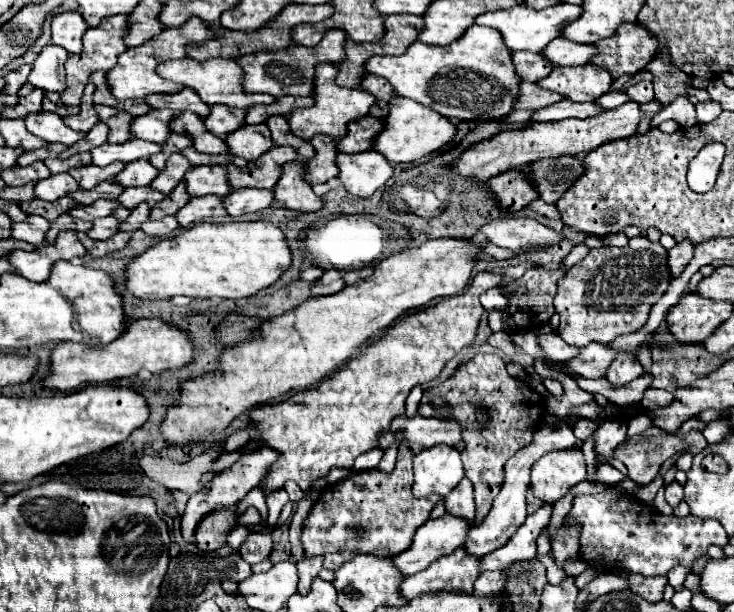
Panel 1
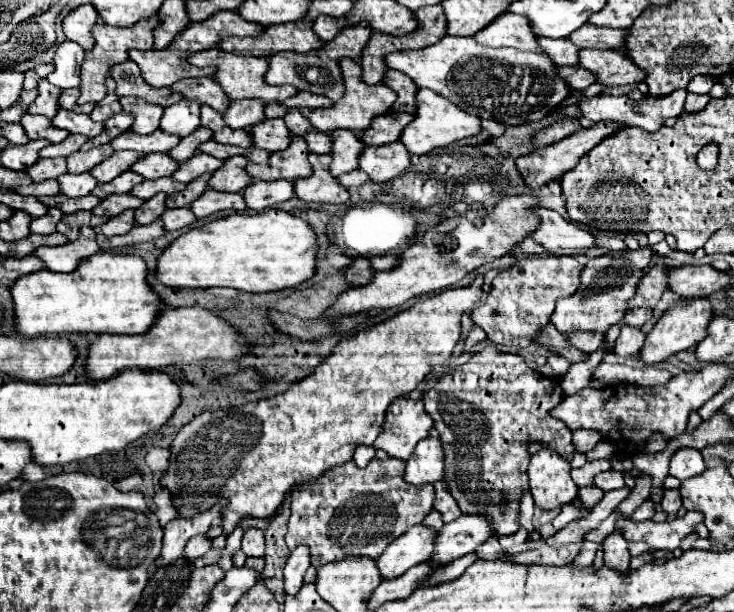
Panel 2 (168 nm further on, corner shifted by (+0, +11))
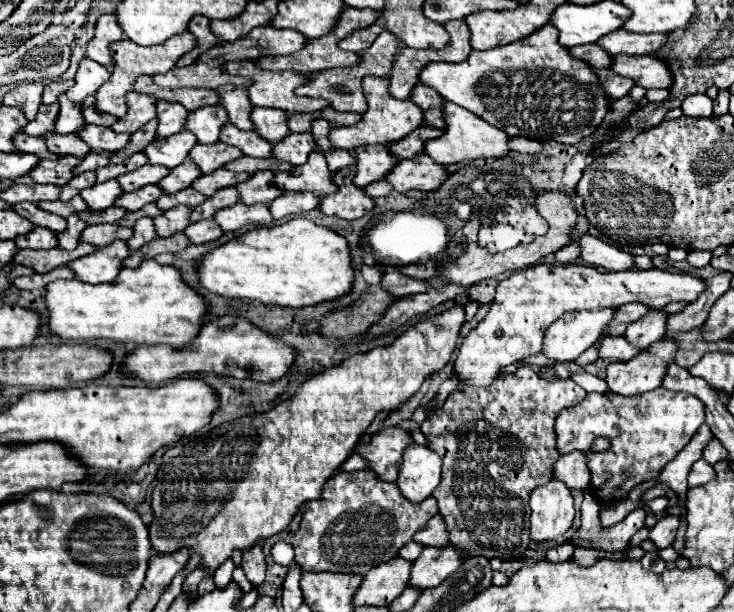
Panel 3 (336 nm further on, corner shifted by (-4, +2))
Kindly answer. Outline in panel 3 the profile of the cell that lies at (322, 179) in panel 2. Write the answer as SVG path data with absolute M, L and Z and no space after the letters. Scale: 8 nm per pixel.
M348 166L348 168L334 172L332 180L338 186L338 190L334 194L320 196L318 208L322 214L354 220L354 218L360 218L374 208L372 198L368 198L360 188L350 184L350 174L354 174L354 172L356 172L354 166Z

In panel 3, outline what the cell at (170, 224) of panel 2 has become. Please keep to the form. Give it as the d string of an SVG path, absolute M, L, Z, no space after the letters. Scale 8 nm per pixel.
M200 220L200 222L194 222L190 224L184 234L188 236L188 240L192 244L204 244L204 242L212 242L216 238L222 236L222 230L216 228L216 222L214 220Z

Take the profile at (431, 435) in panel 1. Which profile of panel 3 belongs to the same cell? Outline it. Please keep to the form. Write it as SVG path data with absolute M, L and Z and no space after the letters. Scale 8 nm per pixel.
M388 426L372 434L368 446L360 446L360 454L370 462L370 468L386 478L388 482L396 480L402 464L402 454L408 446L414 444L414 438L408 430L400 426Z

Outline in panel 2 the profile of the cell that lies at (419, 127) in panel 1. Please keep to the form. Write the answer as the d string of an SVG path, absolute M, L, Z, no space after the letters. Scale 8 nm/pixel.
M420 89L416 95L416 103L418 103L418 111L414 115L414 121L402 131L402 137L400 137L400 141L408 147L412 155L426 155L434 149L446 147L464 137L474 137L482 131L480 117L468 115L458 105L454 105L452 101L448 101L446 97L440 97L430 89Z

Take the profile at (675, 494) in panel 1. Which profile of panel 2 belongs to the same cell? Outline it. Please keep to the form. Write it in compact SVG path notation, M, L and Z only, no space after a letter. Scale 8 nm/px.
M678 489L666 491L666 493L664 493L664 499L662 499L662 509L664 509L668 515L674 515L674 513L680 511L680 507L682 507L680 491L678 491Z

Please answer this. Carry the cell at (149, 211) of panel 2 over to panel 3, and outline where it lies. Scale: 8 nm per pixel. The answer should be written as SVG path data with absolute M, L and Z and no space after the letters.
M180 204L180 206L176 206L172 210L166 210L160 216L156 216L154 218L154 226L156 226L158 236L168 236L168 234L182 232L184 226L190 224L188 214L190 214L190 208L184 206L184 204Z

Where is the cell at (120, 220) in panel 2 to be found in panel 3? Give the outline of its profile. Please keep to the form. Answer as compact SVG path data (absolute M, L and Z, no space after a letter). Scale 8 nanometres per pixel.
M140 218L136 224L134 224L134 236L130 240L126 240L126 246L128 250L138 250L140 246L148 244L150 240L156 238L156 230L154 230L154 224L150 218Z

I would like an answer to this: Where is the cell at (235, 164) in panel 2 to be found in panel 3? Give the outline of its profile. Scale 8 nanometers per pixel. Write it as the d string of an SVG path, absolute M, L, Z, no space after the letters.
M260 170L260 172L254 172L246 182L236 184L240 202L268 204L272 198L280 196L282 190L276 190L276 186L272 186L272 176L274 176L272 170Z

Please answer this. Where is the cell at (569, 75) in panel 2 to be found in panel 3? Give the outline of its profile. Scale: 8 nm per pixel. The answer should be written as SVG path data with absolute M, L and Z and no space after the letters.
M594 70L598 76L598 82L608 98L622 98L628 94L628 90L634 86L634 82L628 82L626 78L620 78L618 74L612 74L608 70Z

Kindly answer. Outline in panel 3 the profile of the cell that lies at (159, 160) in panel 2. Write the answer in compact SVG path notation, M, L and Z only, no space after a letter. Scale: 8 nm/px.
M186 158L180 166L172 168L172 170L168 172L168 176L164 176L164 178L158 182L158 188L164 190L164 192L168 192L168 194L170 194L170 192L184 190L184 188L188 188L188 186L192 184L192 180L198 178L200 174L202 174L202 172L196 168L196 164Z

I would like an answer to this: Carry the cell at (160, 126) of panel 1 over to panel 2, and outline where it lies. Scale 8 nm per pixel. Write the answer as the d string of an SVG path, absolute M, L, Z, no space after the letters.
M182 99L176 105L164 109L160 129L166 133L176 133L186 137L200 127L200 101L196 99Z

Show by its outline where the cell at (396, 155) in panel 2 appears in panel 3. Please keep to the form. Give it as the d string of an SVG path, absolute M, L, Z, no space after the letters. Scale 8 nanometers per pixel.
M418 154L410 160L398 160L394 168L384 176L386 182L392 184L396 192L408 190L436 190L448 172L444 166L432 162L426 154Z

